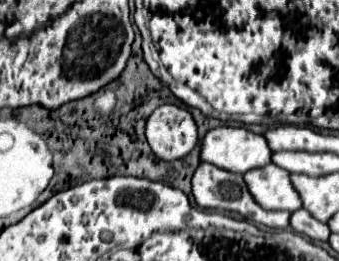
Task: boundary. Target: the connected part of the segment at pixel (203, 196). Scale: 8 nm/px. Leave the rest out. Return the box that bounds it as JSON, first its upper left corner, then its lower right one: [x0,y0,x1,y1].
[193,163,291,229]

